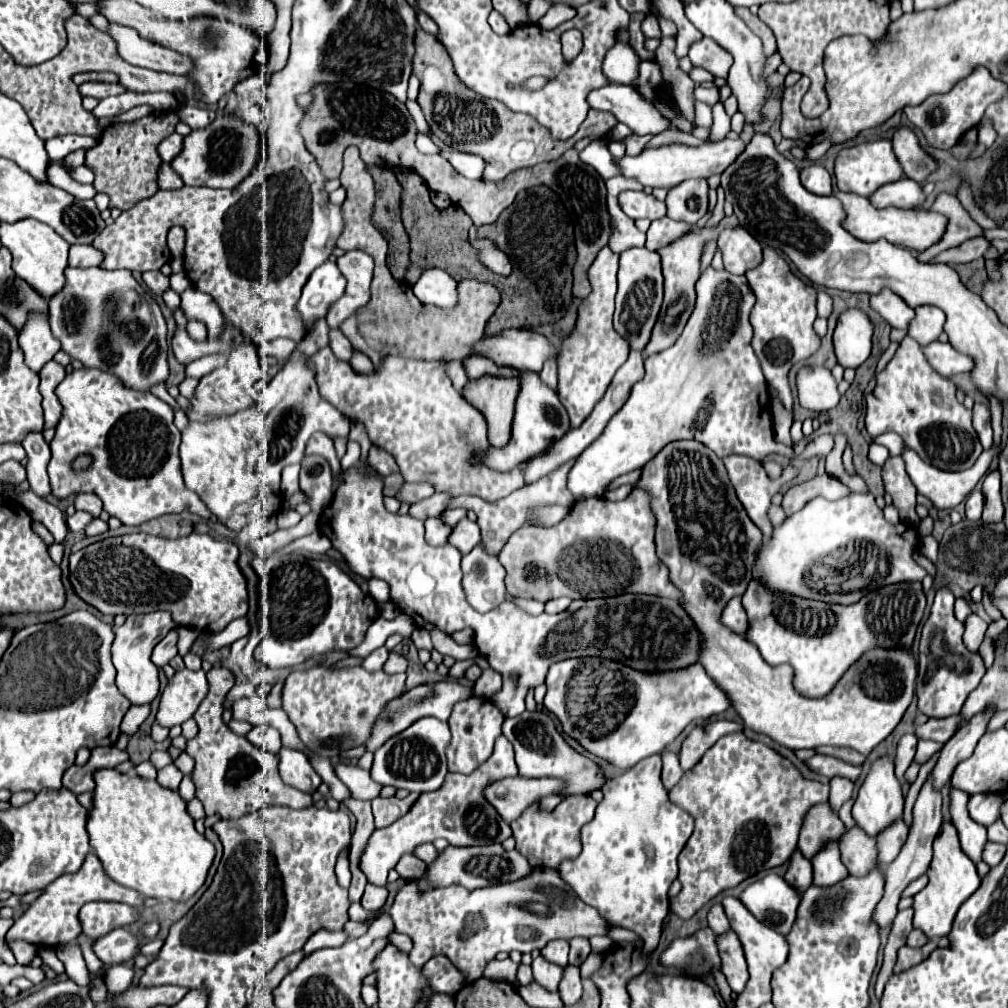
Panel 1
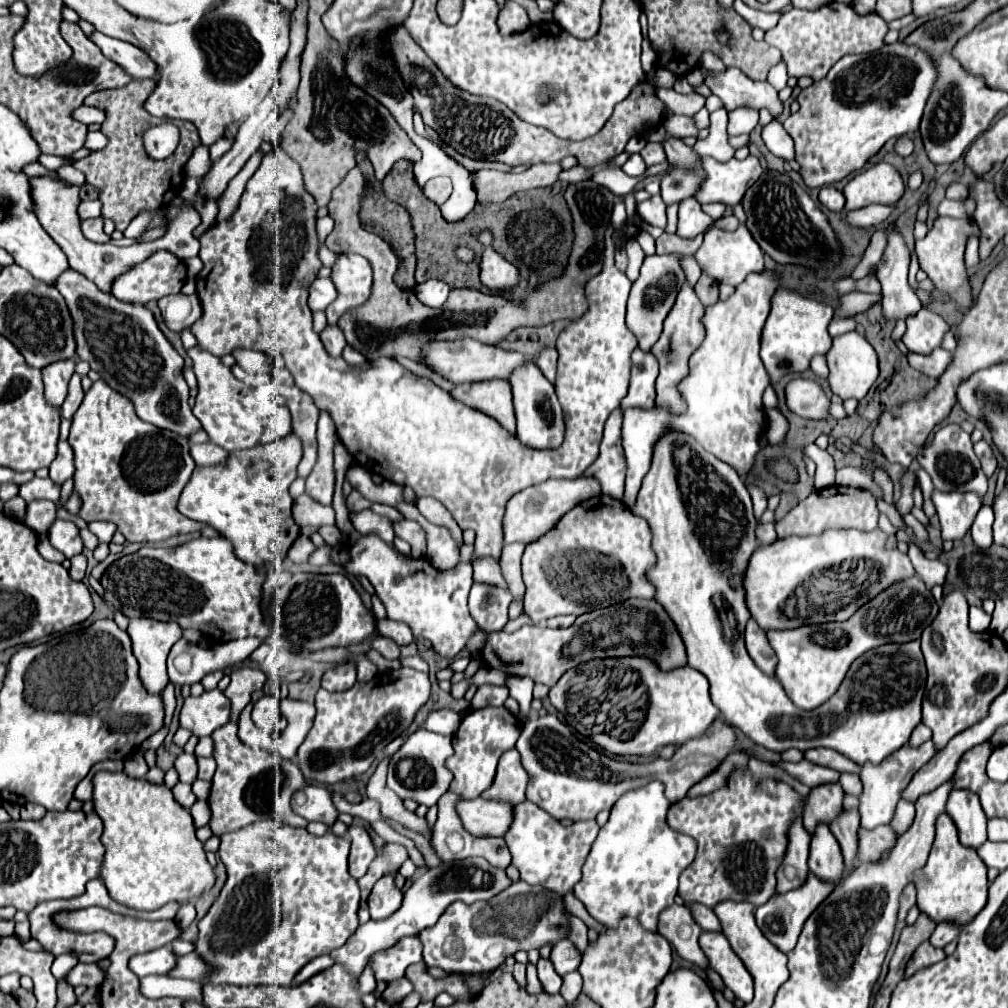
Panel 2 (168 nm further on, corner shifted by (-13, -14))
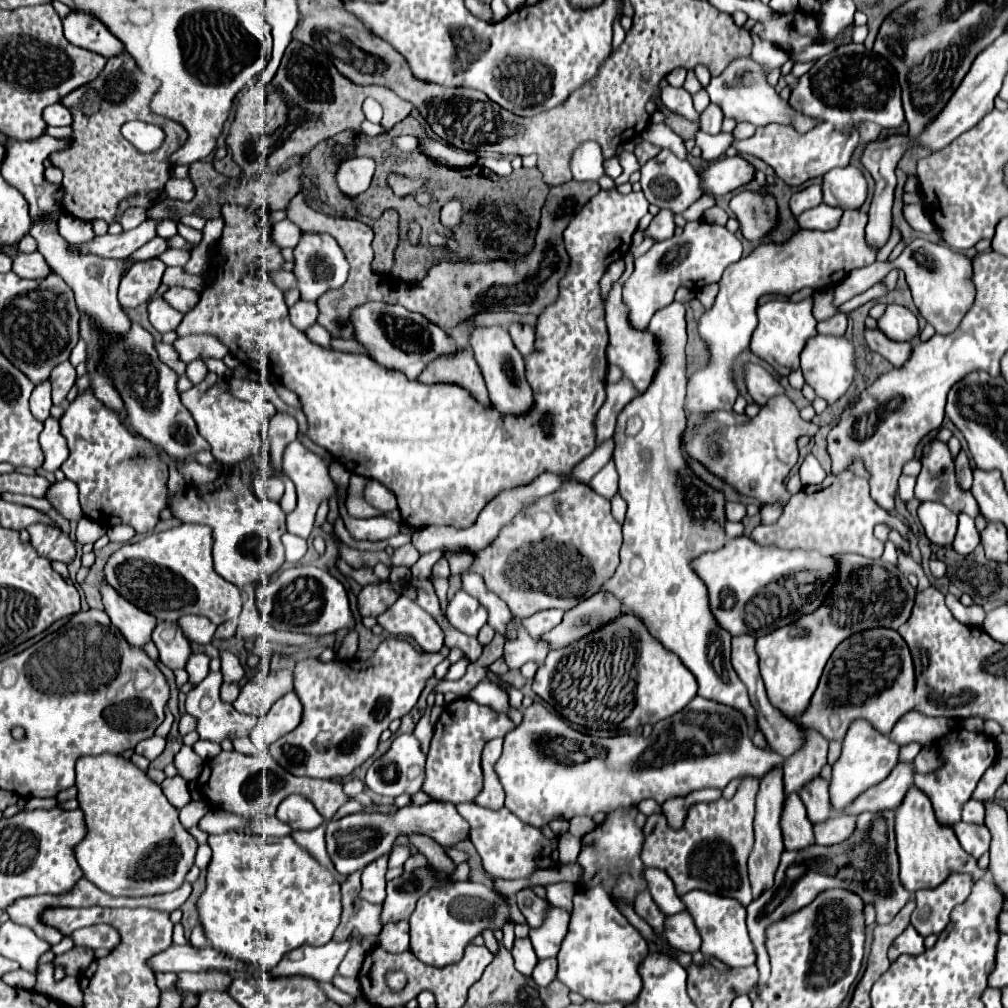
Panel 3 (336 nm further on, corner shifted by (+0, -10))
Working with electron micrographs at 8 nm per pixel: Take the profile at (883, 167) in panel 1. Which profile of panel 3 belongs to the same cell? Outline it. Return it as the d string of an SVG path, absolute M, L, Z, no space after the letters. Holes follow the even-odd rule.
M858 167L834 169L824 175L824 203L842 209L860 209L868 197L868 181Z

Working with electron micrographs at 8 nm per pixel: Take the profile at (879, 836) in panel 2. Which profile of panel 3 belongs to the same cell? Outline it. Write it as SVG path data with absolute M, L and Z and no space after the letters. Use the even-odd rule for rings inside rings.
M836 815L820 825L814 825L816 845L836 845L850 839L856 831L856 819L856 815Z

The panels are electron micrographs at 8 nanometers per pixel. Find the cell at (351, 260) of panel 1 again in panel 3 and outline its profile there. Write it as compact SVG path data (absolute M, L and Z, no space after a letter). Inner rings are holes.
M302 233L302 239L294 249L294 255L296 255L294 273L298 275L298 291L302 293L304 301L318 301L320 295L324 295L330 289L340 289L348 279L350 263L346 261L346 255L336 243L336 239L330 235Z

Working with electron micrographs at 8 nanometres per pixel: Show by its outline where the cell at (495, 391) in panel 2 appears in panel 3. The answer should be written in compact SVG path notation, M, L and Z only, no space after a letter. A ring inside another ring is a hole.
M464 349L462 355L454 355L454 359L440 359L438 363L426 367L420 383L456 383L464 387L484 407L492 405L488 399L488 389L482 371L470 349Z

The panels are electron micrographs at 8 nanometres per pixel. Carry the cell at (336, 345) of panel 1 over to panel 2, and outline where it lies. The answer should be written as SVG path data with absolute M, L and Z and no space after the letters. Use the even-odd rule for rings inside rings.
M327 325L327 327L319 333L319 339L321 339L321 343L325 345L327 353L329 353L329 355L335 355L335 357L339 357L341 351L343 351L343 347L347 345L347 341L345 341L345 337L343 337L343 331L341 331L339 327L331 327L331 325Z

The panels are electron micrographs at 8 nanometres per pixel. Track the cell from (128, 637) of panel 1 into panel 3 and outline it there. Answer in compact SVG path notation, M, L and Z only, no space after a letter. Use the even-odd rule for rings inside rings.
M104 583L102 589L104 595L104 611L112 619L112 623L122 631L124 639L138 649L144 649L144 645L152 639L152 631L156 627L156 619L152 615L146 615L132 603L126 603L110 585Z

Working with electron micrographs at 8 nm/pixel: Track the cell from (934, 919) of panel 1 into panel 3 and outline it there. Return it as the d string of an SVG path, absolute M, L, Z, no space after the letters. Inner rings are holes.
M912 787L910 795L906 795L902 801L902 807L896 809L896 841L900 855L900 881L910 893L934 889L942 885L952 873L970 873L972 881L978 881L986 873L976 865L972 855L962 851L952 827L942 827L936 821L930 799L918 787Z

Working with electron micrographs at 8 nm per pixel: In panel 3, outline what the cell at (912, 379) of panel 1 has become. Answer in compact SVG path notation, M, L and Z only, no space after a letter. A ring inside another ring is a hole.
M936 437L932 441L928 441L922 449L922 471L916 479L916 497L920 501L946 503L946 507L950 507L950 511L954 511L954 513L968 513L970 517L978 515L978 503L974 499L974 495L970 491L962 489L956 479L956 467L954 467L954 459L950 455L948 443L940 441Z

